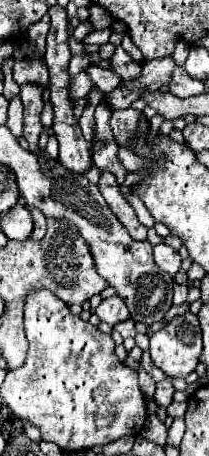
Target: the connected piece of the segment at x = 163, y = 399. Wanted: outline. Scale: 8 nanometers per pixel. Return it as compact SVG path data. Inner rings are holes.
M163 379L157 383L157 391L155 391L155 401L163 407L169 407L173 403L173 393L175 393L175 387L171 383L171 379Z

